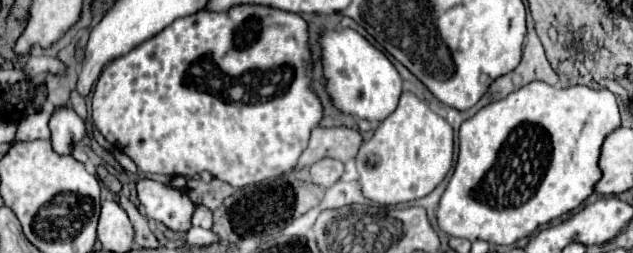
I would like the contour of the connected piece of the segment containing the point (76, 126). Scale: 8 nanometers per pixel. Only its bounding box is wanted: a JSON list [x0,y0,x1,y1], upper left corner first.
[48,105,86,155]

